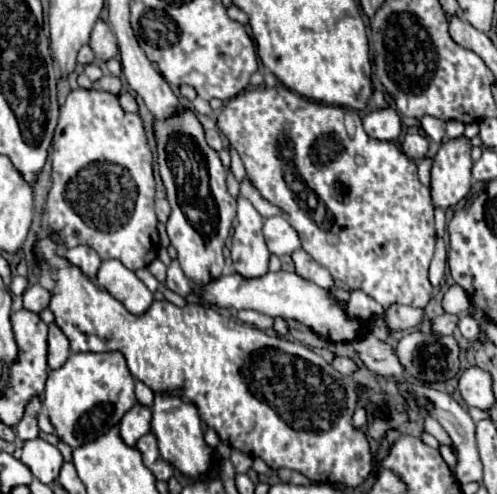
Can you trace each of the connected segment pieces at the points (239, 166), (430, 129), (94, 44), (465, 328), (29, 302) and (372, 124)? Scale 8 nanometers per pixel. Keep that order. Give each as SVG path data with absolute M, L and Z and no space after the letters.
M228 146L228 150L230 150L230 156L232 156L232 172L234 172L236 180L242 180L242 178L246 176L246 170L244 170L244 164L242 164L240 156L236 154L236 150L234 150L232 146Z
M424 116L424 118L420 118L420 126L426 132L426 136L432 138L434 142L442 142L446 136L446 126L444 126L444 120L440 120L440 118Z
M98 18L98 22L94 24L92 36L90 36L90 48L94 50L96 58L102 62L106 62L118 54L116 34L112 34L112 28L102 18Z
M464 314L464 316L460 318L458 328L460 328L460 332L462 332L462 336L464 336L466 340L472 340L472 338L478 334L478 322L476 322L470 314Z
M34 284L24 292L24 308L30 312L42 312L44 308L48 308L50 298L52 298L50 290L42 288L40 284Z
M394 108L368 112L364 118L364 130L368 136L382 142L396 142L400 136L400 118Z

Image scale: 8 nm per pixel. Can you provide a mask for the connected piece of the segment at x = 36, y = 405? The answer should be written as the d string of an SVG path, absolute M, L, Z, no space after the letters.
M32 398L26 404L26 412L22 416L22 420L14 426L16 428L16 436L18 440L32 440L38 436L38 412L42 408L42 398Z

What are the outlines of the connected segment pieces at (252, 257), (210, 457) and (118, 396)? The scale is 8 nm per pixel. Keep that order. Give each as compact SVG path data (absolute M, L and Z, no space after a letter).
M238 196L236 202L238 202L238 224L234 228L230 248L234 270L244 278L258 278L268 272L268 258L270 258L270 252L262 236L264 218L246 198Z
M156 394L152 404L152 434L158 438L162 458L180 470L188 478L200 478L214 466L214 448L210 448L204 440L204 432L200 426L200 416L196 406L182 402L180 398L172 398L168 394Z
M122 352L70 354L66 364L58 370L52 370L46 380L44 408L48 410L56 436L70 448L78 448L108 432L108 428L120 422L134 404L134 378Z

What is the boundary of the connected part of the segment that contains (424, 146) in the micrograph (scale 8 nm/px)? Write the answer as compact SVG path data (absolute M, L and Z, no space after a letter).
M406 134L402 142L402 150L412 160L422 160L428 154L428 140L420 134Z

